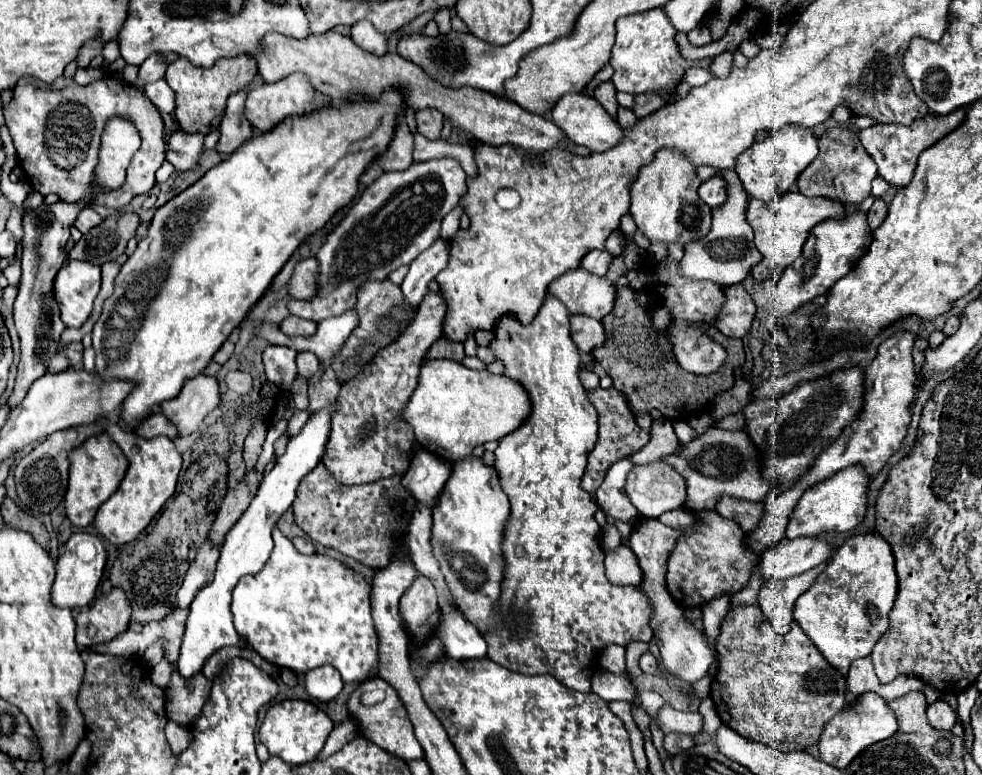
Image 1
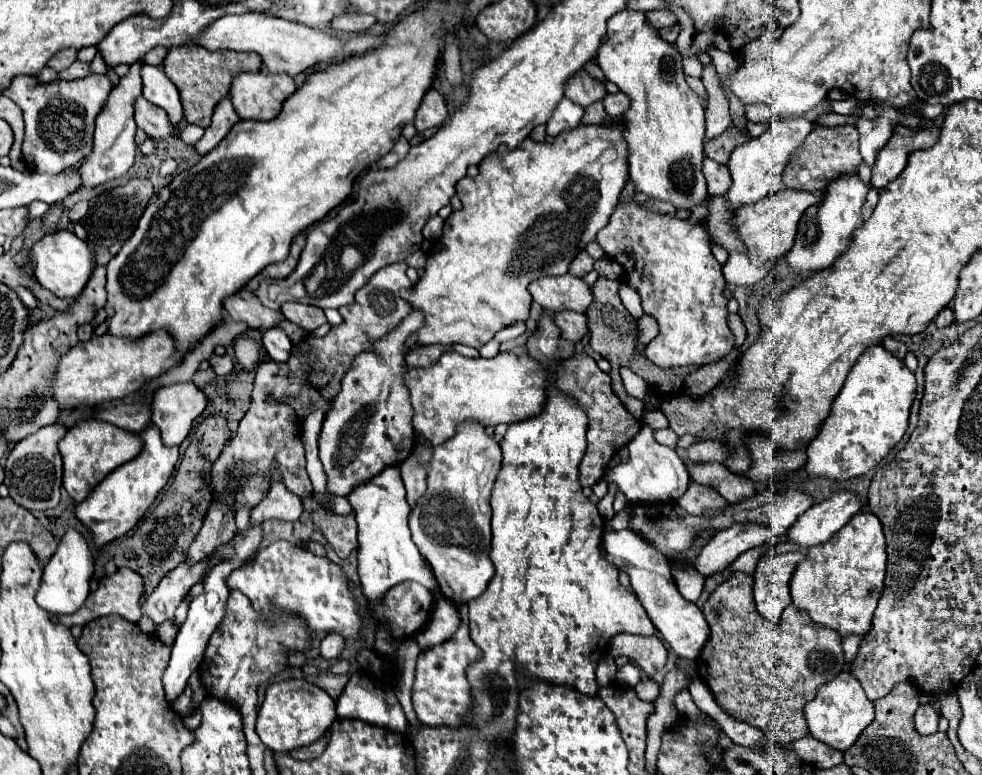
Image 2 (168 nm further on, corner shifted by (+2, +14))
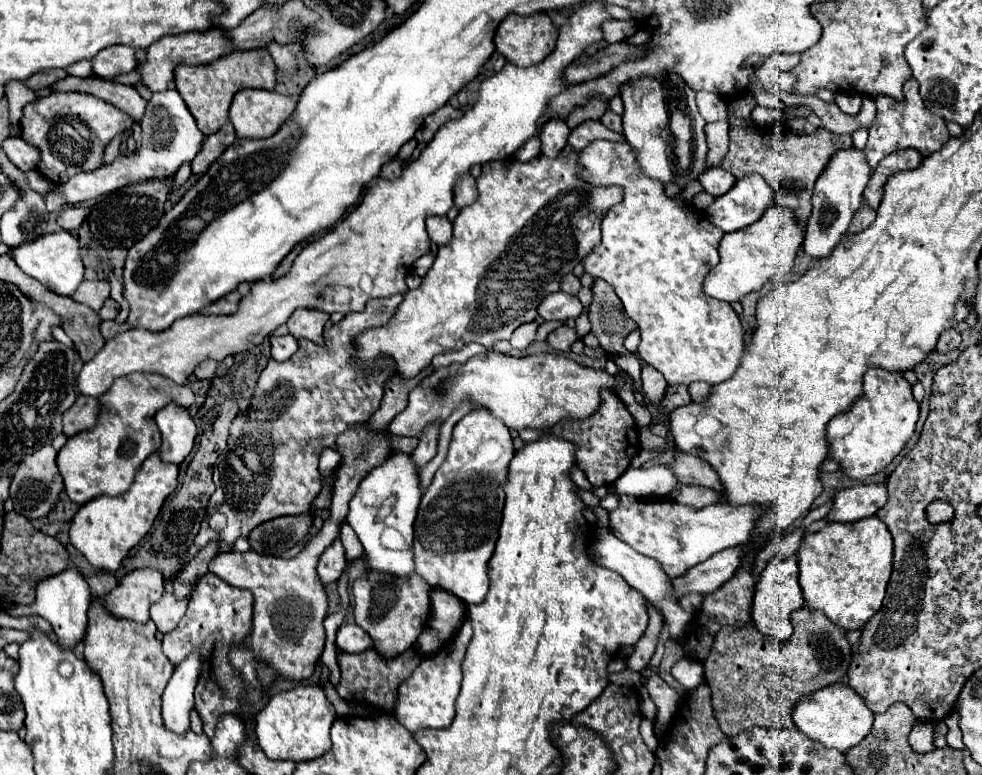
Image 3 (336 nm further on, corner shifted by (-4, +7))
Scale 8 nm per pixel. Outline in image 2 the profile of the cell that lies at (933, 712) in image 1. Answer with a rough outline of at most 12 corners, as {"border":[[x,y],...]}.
{"border":[[925,703],[915,713],[921,735],[937,731],[939,709]]}

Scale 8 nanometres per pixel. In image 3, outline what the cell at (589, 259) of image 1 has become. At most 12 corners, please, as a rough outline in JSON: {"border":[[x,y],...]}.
{"border":[[573,274],[563,276],[561,290],[577,294],[581,284]]}

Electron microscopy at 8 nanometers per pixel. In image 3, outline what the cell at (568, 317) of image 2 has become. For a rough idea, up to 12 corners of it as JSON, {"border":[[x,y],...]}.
{"border":[[563,324],[547,336],[547,344],[569,352],[577,340],[575,328]]}

